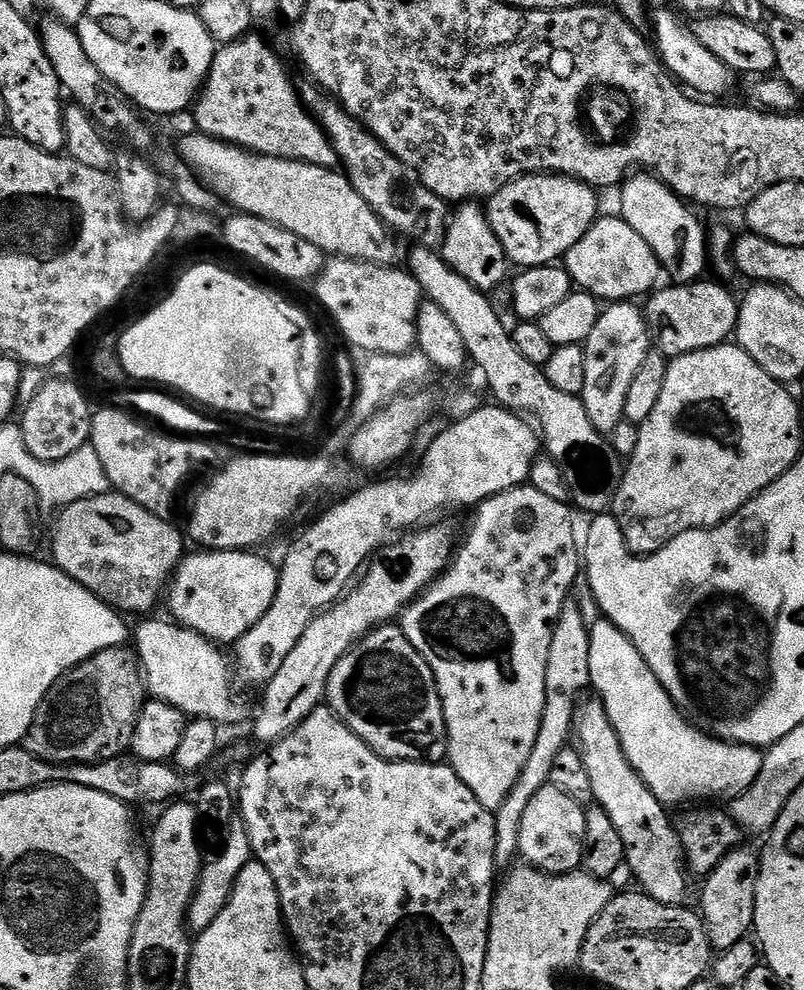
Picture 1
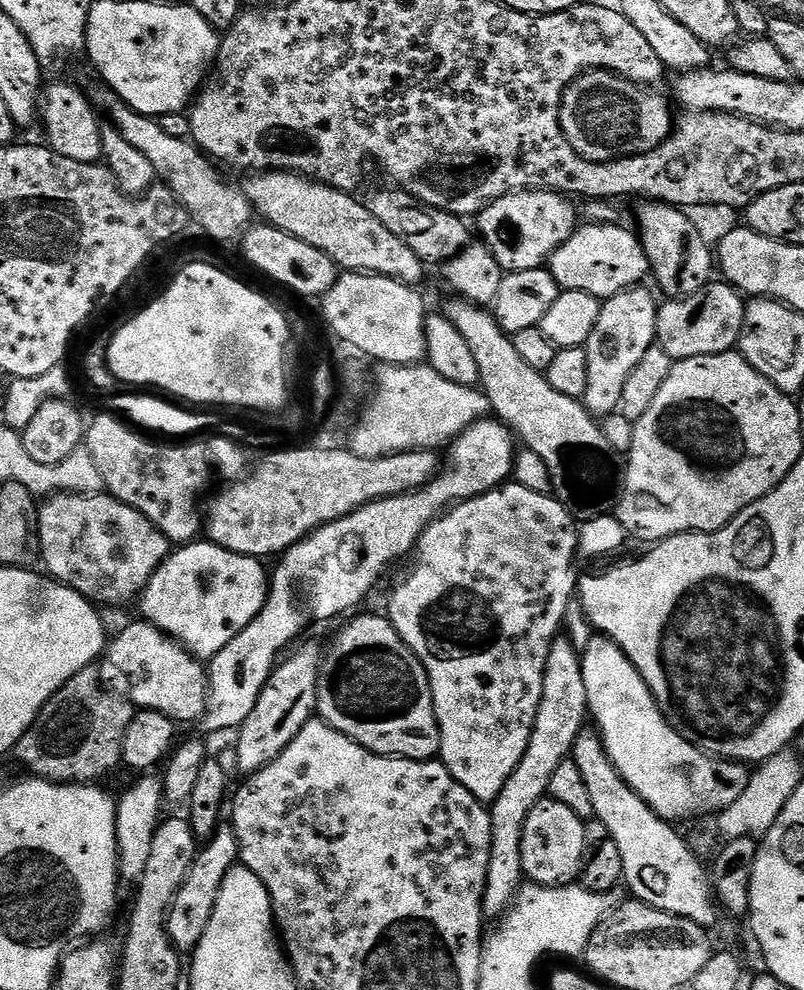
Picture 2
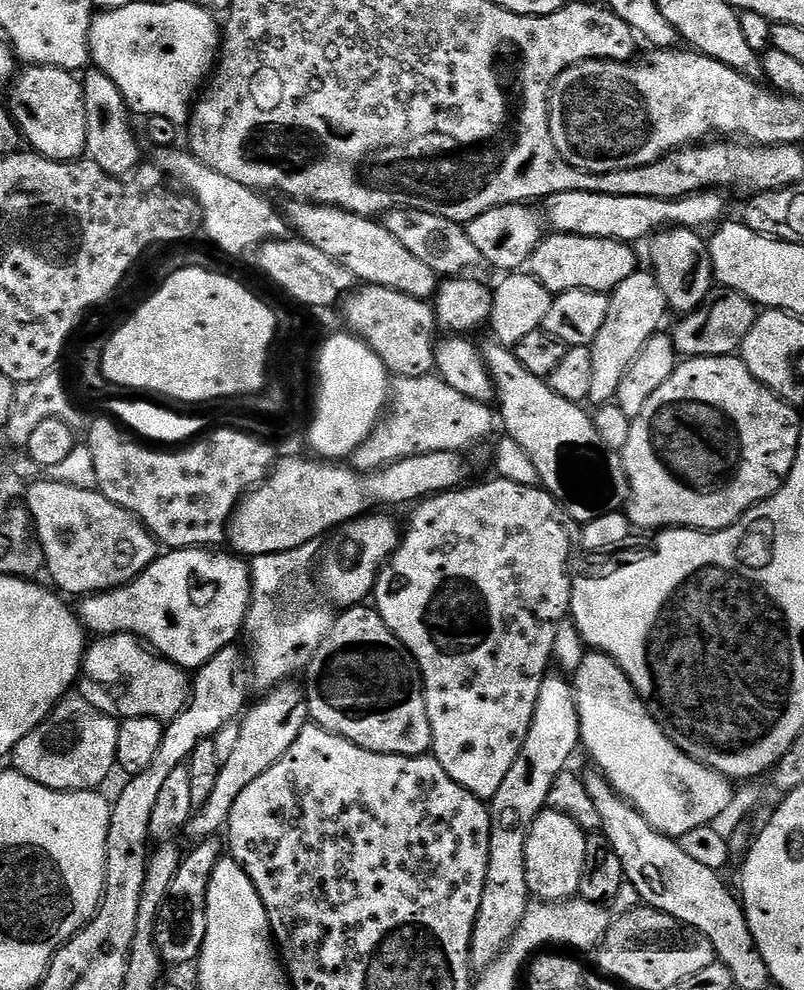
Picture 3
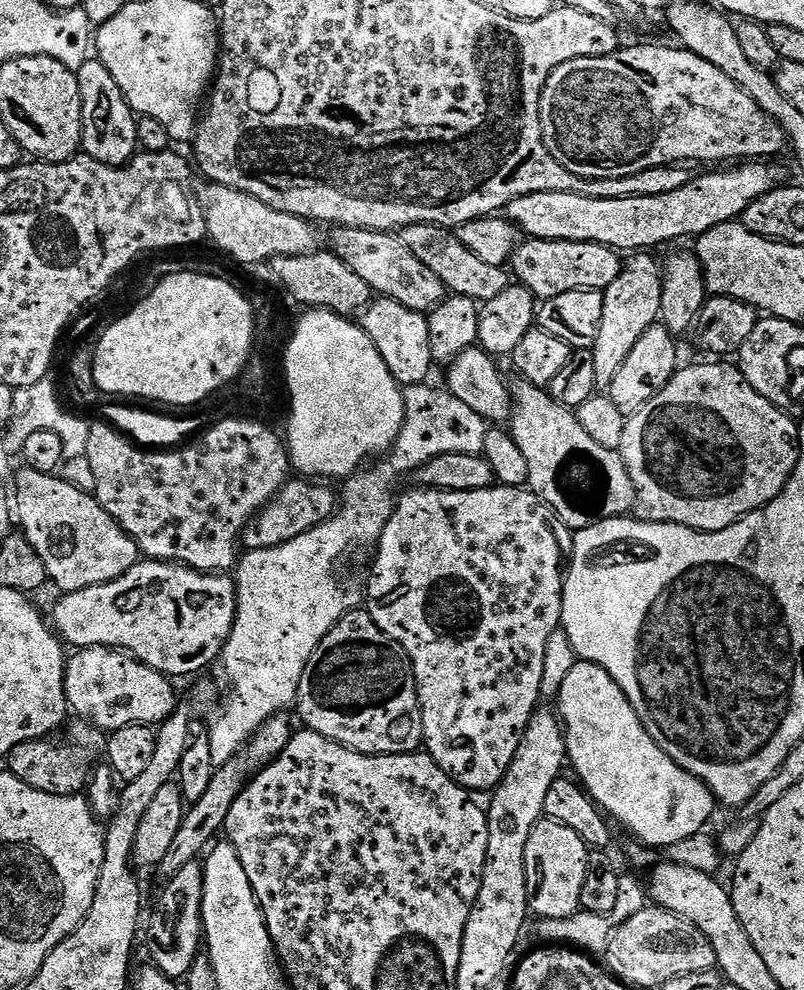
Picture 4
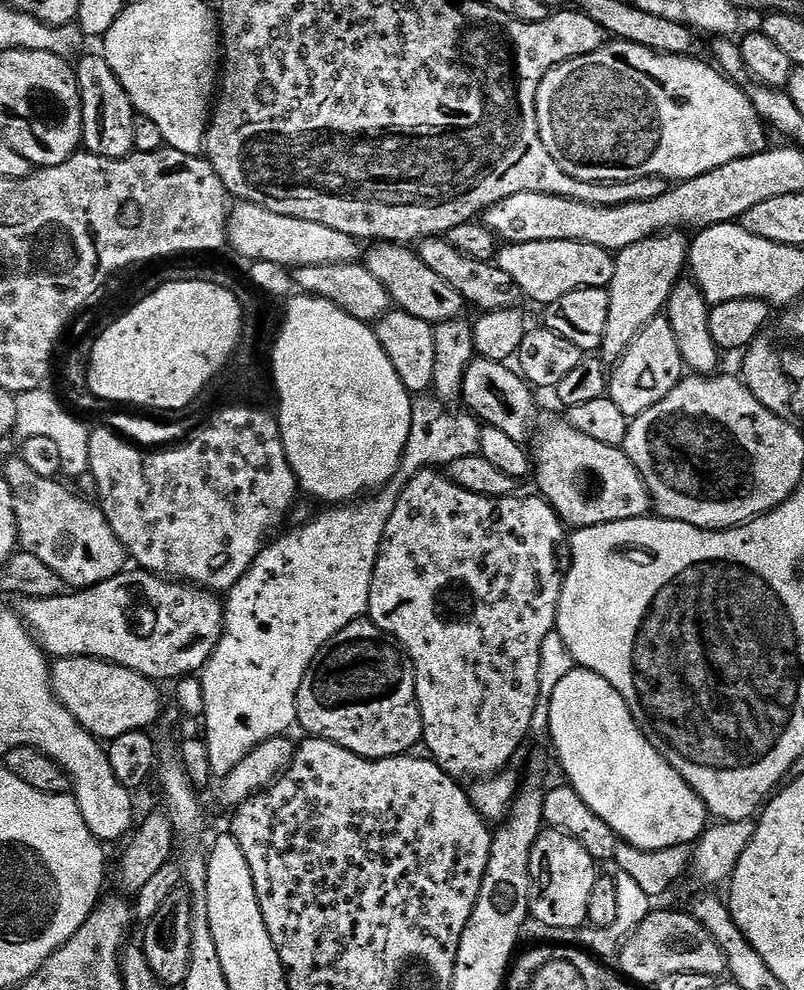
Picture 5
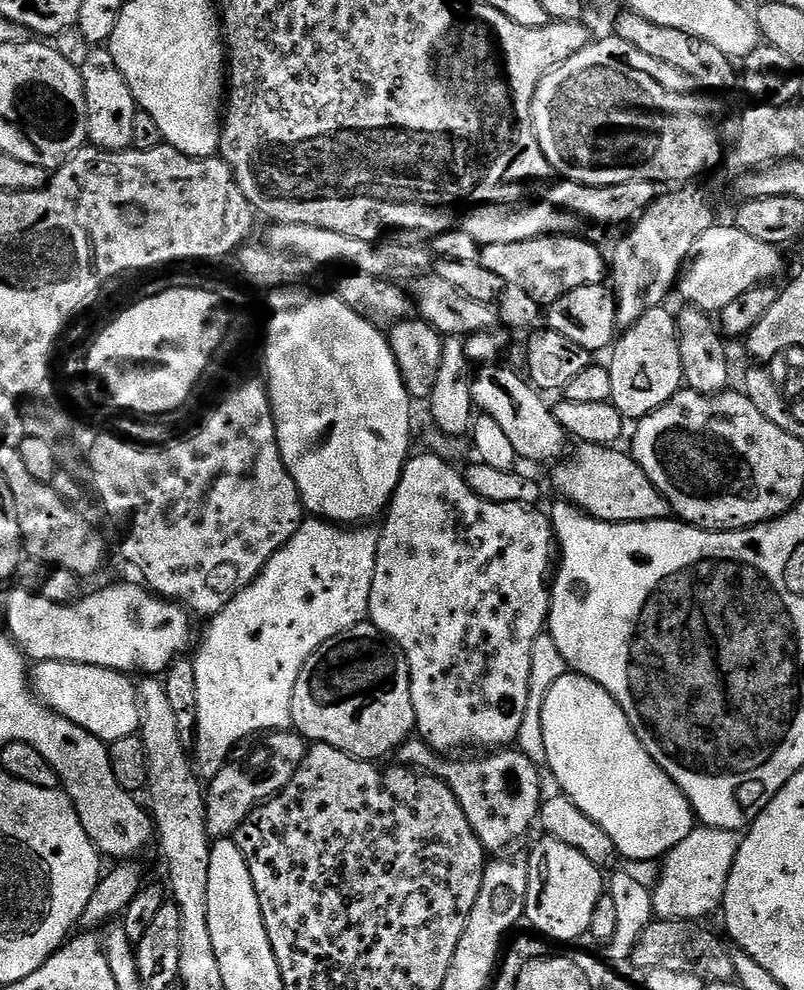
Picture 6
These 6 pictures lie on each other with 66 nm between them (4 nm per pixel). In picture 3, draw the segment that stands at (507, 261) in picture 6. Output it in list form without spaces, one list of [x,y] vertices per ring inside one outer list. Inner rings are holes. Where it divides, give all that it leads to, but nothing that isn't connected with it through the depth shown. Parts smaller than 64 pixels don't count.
[[[548,234],[541,240],[534,254],[528,259],[526,268],[546,290],[554,294],[566,290],[590,290],[611,294],[618,285],[626,282],[630,274],[638,271],[636,252],[631,243],[610,238],[586,238],[585,236],[565,236]]]

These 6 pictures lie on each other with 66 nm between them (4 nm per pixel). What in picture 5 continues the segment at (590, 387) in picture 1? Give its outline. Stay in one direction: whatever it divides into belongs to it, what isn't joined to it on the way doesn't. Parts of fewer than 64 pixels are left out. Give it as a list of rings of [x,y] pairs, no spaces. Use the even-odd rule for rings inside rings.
[[[673,230],[658,236],[651,236],[634,246],[626,246],[615,253],[614,278],[608,283],[610,315],[606,318],[606,334],[602,338],[599,355],[605,361],[615,362],[626,354],[630,342],[655,316],[667,309],[668,299],[674,286],[685,275],[688,263],[690,240],[683,231]]]

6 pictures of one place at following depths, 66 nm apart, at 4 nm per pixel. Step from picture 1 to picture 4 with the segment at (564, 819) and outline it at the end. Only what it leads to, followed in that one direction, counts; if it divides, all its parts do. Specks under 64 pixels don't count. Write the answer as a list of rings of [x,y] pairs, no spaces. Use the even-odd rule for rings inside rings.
[[[539,820],[526,841],[526,890],[533,917],[540,920],[561,920],[581,911],[582,888],[588,873],[588,845],[562,822]]]

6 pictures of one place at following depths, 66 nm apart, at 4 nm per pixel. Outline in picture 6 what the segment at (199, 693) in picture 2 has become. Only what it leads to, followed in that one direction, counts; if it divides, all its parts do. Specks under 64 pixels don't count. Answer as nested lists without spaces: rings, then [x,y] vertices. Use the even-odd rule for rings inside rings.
[[[57,660],[39,661],[30,672],[32,690],[40,703],[82,726],[82,730],[94,734],[94,738],[107,745],[118,742],[118,738],[139,733],[142,709],[138,688],[134,680],[132,684],[132,679],[131,675],[102,666]]]

